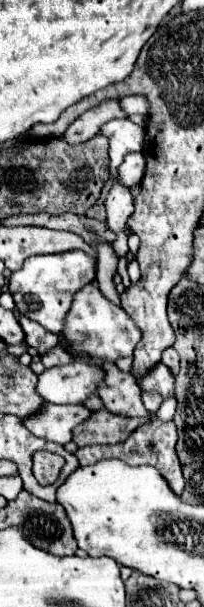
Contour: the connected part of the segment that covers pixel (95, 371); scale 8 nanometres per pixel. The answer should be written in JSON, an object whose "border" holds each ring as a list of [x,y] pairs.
{"border":[[[93,280],[75,292],[61,336],[71,346],[71,350],[75,350],[71,354],[73,362],[67,366],[49,368],[39,374],[37,390],[41,398],[51,404],[83,404],[91,394],[97,394],[105,380],[105,370],[101,364],[117,362],[123,356],[133,356],[133,350],[141,340],[141,330],[123,308],[101,294],[97,282]]]}

